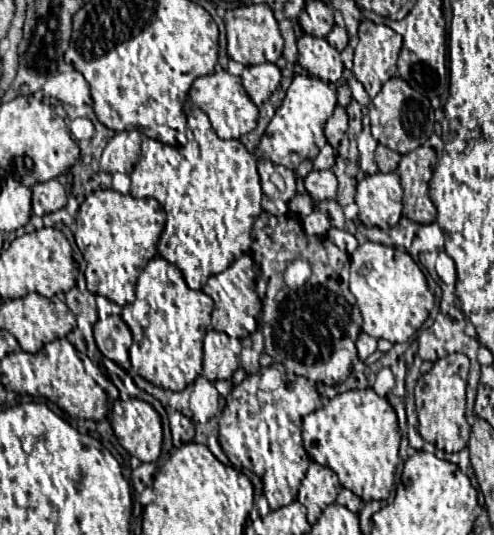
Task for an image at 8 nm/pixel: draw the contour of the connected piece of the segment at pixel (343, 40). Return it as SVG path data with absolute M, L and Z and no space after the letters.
M333 26L333 30L331 30L329 36L327 36L327 42L329 42L333 48L337 48L337 50L341 52L341 50L347 46L347 42L349 42L347 30L341 28L341 26Z

